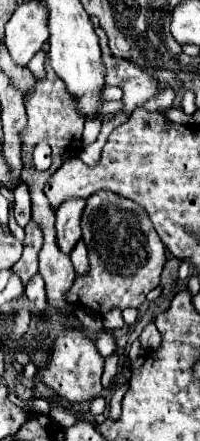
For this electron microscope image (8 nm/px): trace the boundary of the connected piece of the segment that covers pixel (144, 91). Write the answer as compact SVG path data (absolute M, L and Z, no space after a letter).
M97 27L97 35L101 41L101 51L103 51L103 61L107 63L107 77L105 77L105 85L117 85L123 89L123 101L125 107L123 111L133 111L135 107L143 105L149 97L153 97L157 91L155 87L159 85L159 81L145 73L137 63L127 61L127 59L117 59L111 55L109 45L107 45L107 35L101 27Z

